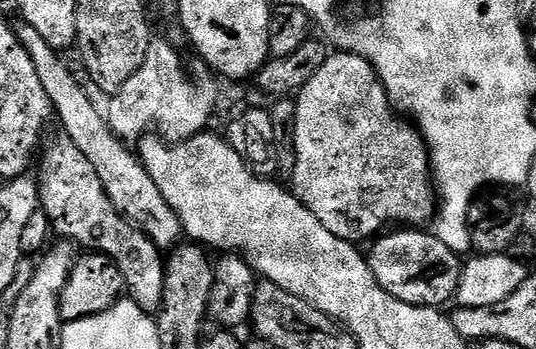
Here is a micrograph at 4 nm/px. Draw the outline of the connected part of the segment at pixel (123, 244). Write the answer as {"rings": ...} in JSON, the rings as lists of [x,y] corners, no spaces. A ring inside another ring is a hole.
{"rings":[[[62,136],[46,150],[42,158],[42,175],[37,175],[40,209],[50,221],[50,229],[59,239],[95,254],[108,256],[120,268],[129,297],[141,310],[157,312],[162,308],[162,285],[166,268],[159,247],[137,226],[123,218],[104,192],[96,168],[88,164],[88,156]]]}

